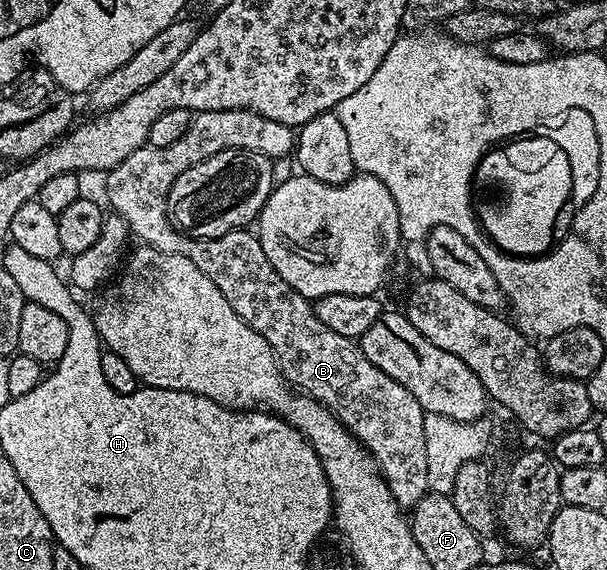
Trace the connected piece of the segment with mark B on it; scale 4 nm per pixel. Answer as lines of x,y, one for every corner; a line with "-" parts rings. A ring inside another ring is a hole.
201,110
192,117
189,128
185,128
185,136
181,140
169,144
169,148
157,148
153,145
142,146
133,156
125,156
121,164
117,164
112,170
106,171
107,198
111,201
110,209
120,214
125,220
128,231
140,239
140,243
151,246
157,252
169,252
173,256
185,256
185,260
193,260
197,268
217,288
221,288
221,296
229,300
233,312
249,324
269,344
269,348
275,354
276,362
281,364
282,373
288,382
294,384
302,393
310,398
316,398
321,405
327,407
334,414
335,419
349,431
371,453
375,463
379,466
379,472
387,482
389,492
398,500
400,507
414,507
417,500
421,500
428,493
427,481
429,480
429,460
425,460
425,411
419,401
393,376
381,372
377,364
369,364
365,356
359,350
358,341
337,336
337,332
326,330
319,325
314,309
302,301
295,300
292,306
287,306
289,291
285,280
277,276
277,268
269,264
269,256
261,248
258,237
246,229
235,230
220,238
190,238
187,234
175,229
175,225
167,218
167,197
169,188
177,180
181,172
193,168
193,164
201,164
216,150
248,150
249,152
261,152
265,157
272,160
280,160
292,153
295,149
296,131
285,124
277,124
277,120
269,120
252,110

